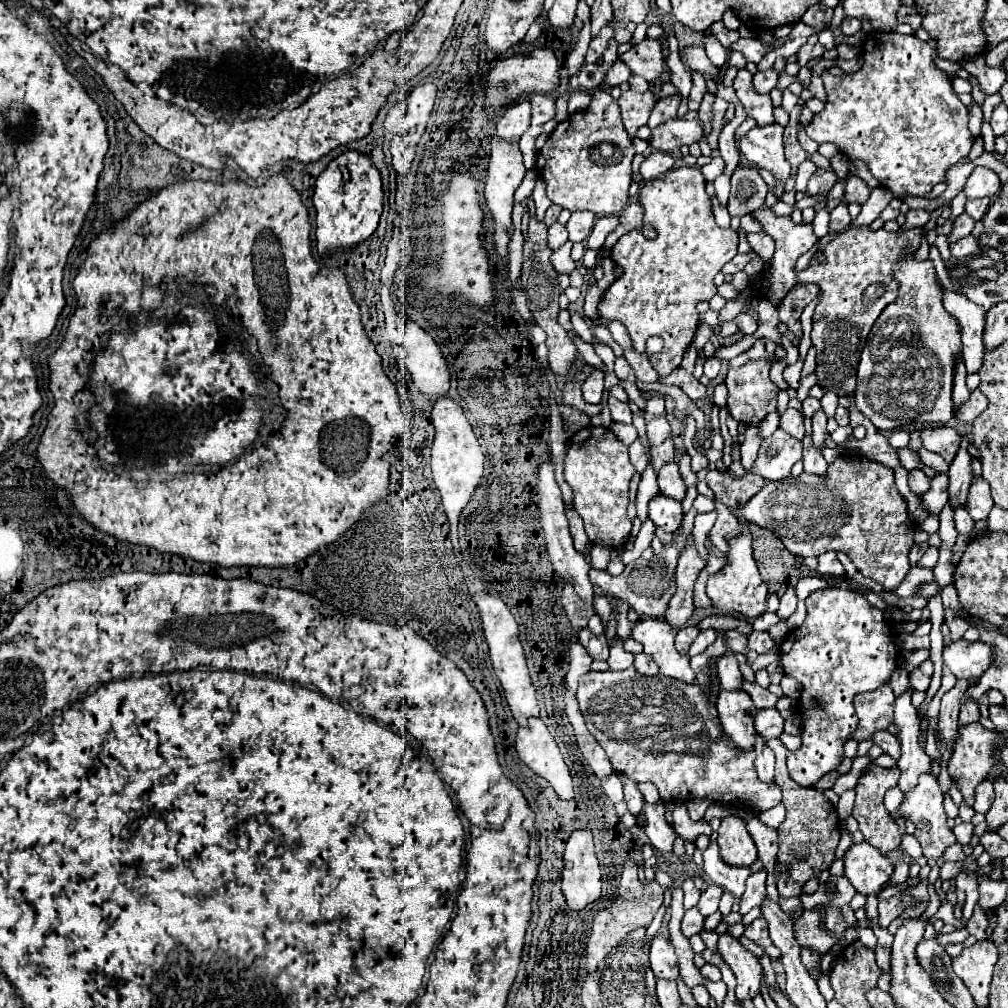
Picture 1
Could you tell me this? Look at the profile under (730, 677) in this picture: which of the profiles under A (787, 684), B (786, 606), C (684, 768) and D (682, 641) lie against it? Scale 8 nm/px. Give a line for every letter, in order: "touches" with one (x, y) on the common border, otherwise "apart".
A: apart
B: apart
C: touches (718, 678)
D: apart

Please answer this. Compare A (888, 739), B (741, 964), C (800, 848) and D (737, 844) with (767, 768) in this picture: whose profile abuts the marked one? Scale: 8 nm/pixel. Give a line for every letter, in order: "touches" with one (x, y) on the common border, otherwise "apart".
A: apart
B: apart
C: touches (774, 759)
D: apart

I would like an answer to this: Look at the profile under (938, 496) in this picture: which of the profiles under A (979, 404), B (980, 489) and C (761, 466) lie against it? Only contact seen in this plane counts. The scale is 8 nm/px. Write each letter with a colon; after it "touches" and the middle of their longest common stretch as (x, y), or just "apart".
A: apart
B: apart
C: apart

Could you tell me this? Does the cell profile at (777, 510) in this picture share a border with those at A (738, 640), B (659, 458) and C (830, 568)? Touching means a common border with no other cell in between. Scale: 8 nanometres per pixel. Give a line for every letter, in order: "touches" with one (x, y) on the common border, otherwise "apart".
A: apart
B: apart
C: touches (827, 550)

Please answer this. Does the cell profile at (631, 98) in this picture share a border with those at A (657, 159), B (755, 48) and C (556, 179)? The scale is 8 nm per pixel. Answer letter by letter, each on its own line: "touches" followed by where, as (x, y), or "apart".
A: apart
B: apart
C: touches (622, 120)

